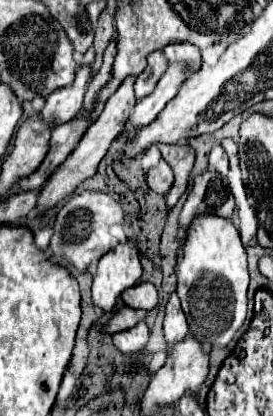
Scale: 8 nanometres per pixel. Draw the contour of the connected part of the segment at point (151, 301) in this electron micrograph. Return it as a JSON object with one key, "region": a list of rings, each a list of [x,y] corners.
{"region":[[[139,282],[139,284],[131,286],[127,292],[123,292],[121,300],[125,302],[125,306],[141,308],[141,310],[153,310],[159,302],[157,290],[151,282]]]}

